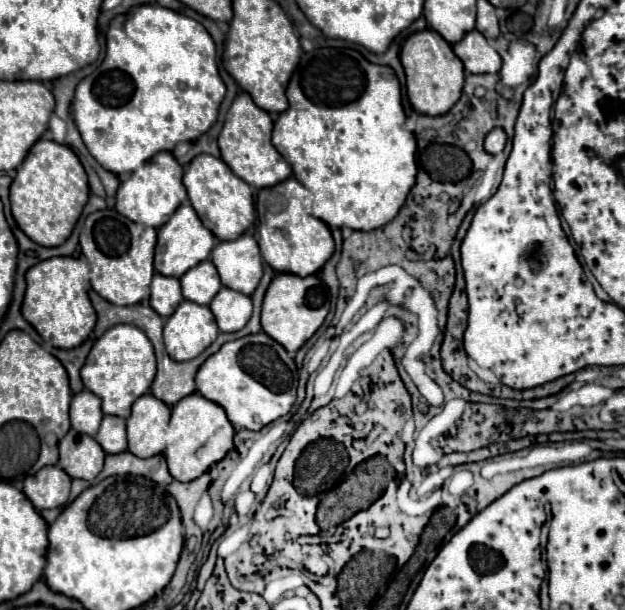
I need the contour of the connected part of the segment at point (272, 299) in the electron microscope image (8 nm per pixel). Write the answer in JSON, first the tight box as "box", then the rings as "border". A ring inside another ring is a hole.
{"box":[261,273,329,355],"border":[[[277,273],[267,287],[261,307],[262,330],[281,343],[291,355],[323,325],[329,313],[329,289],[325,281],[315,273],[299,277],[293,273]]]}

